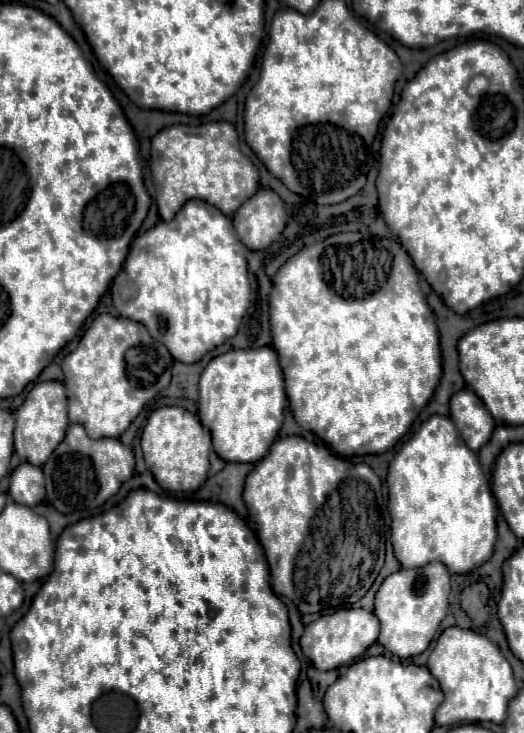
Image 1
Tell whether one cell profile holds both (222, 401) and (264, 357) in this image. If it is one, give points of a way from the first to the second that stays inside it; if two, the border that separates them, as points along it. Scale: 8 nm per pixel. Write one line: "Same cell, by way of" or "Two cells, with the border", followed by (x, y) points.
Same cell, by way of (244, 394), (253, 383)

